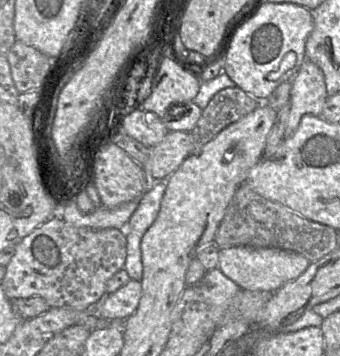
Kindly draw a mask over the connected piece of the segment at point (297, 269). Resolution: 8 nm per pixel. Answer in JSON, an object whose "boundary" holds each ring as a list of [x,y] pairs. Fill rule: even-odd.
{"boundary":[[[239,246],[220,249],[218,269],[240,289],[275,292],[298,278],[309,267],[303,255],[278,248]]]}

